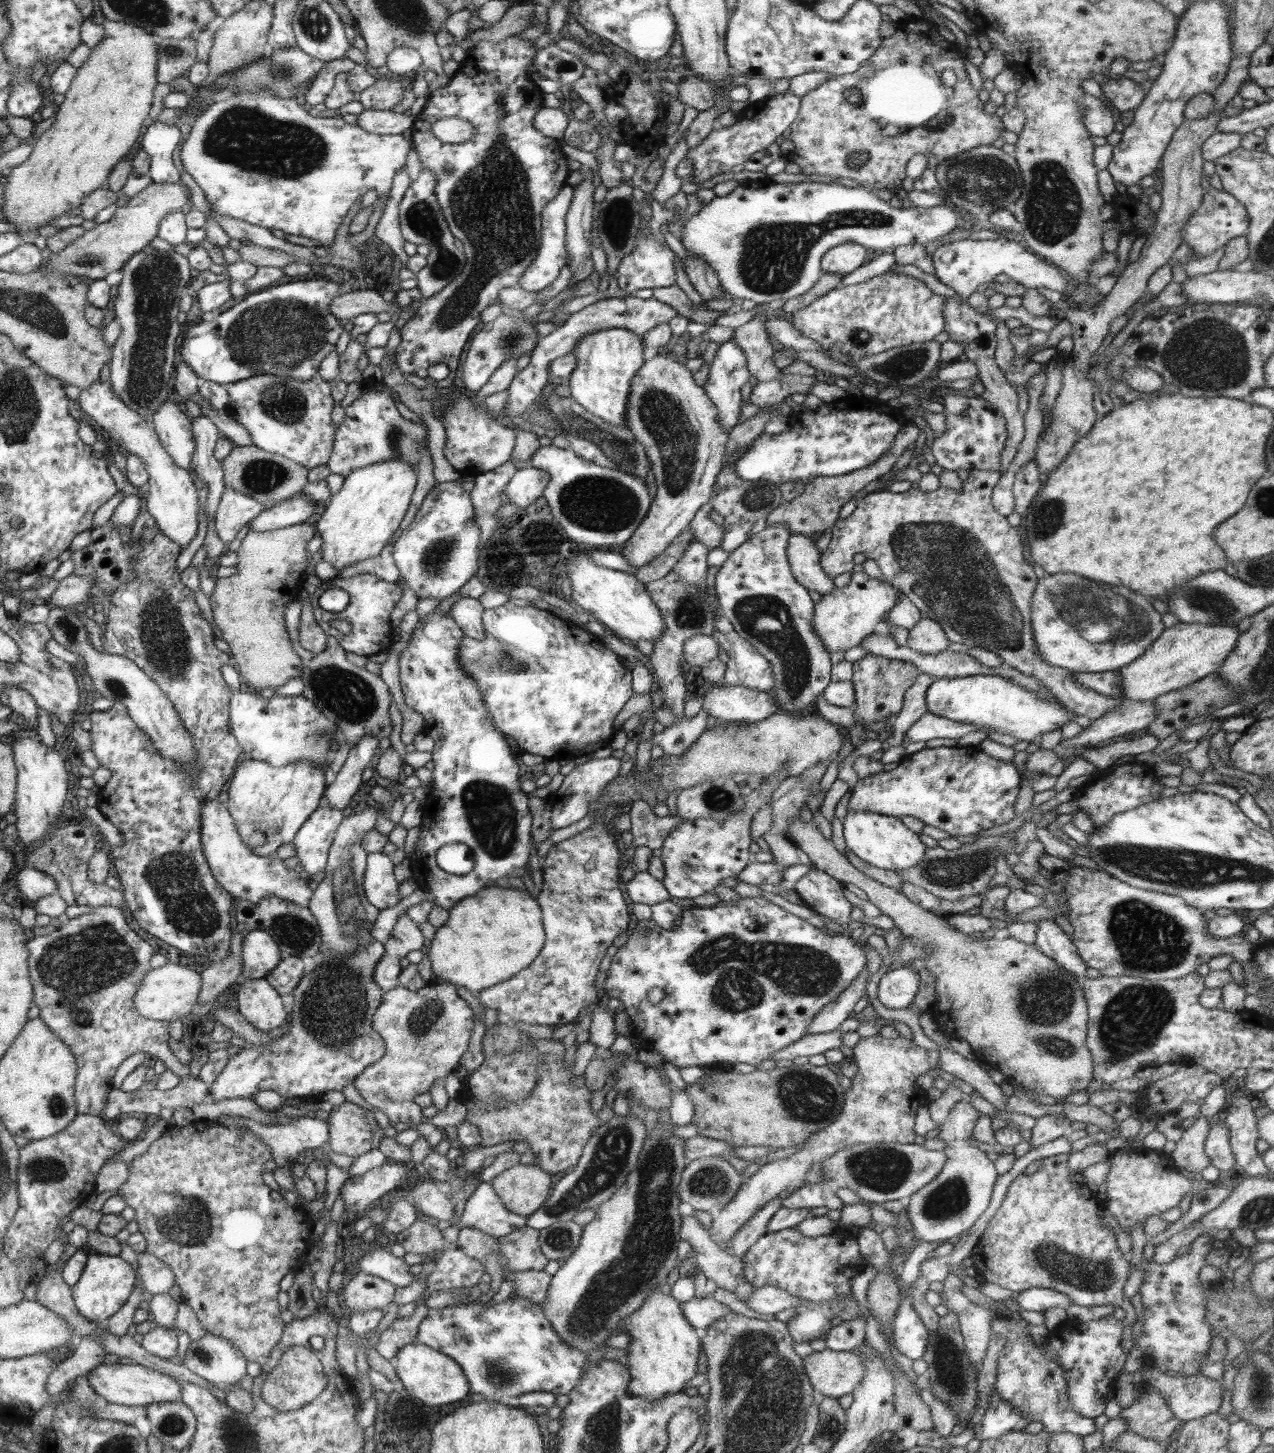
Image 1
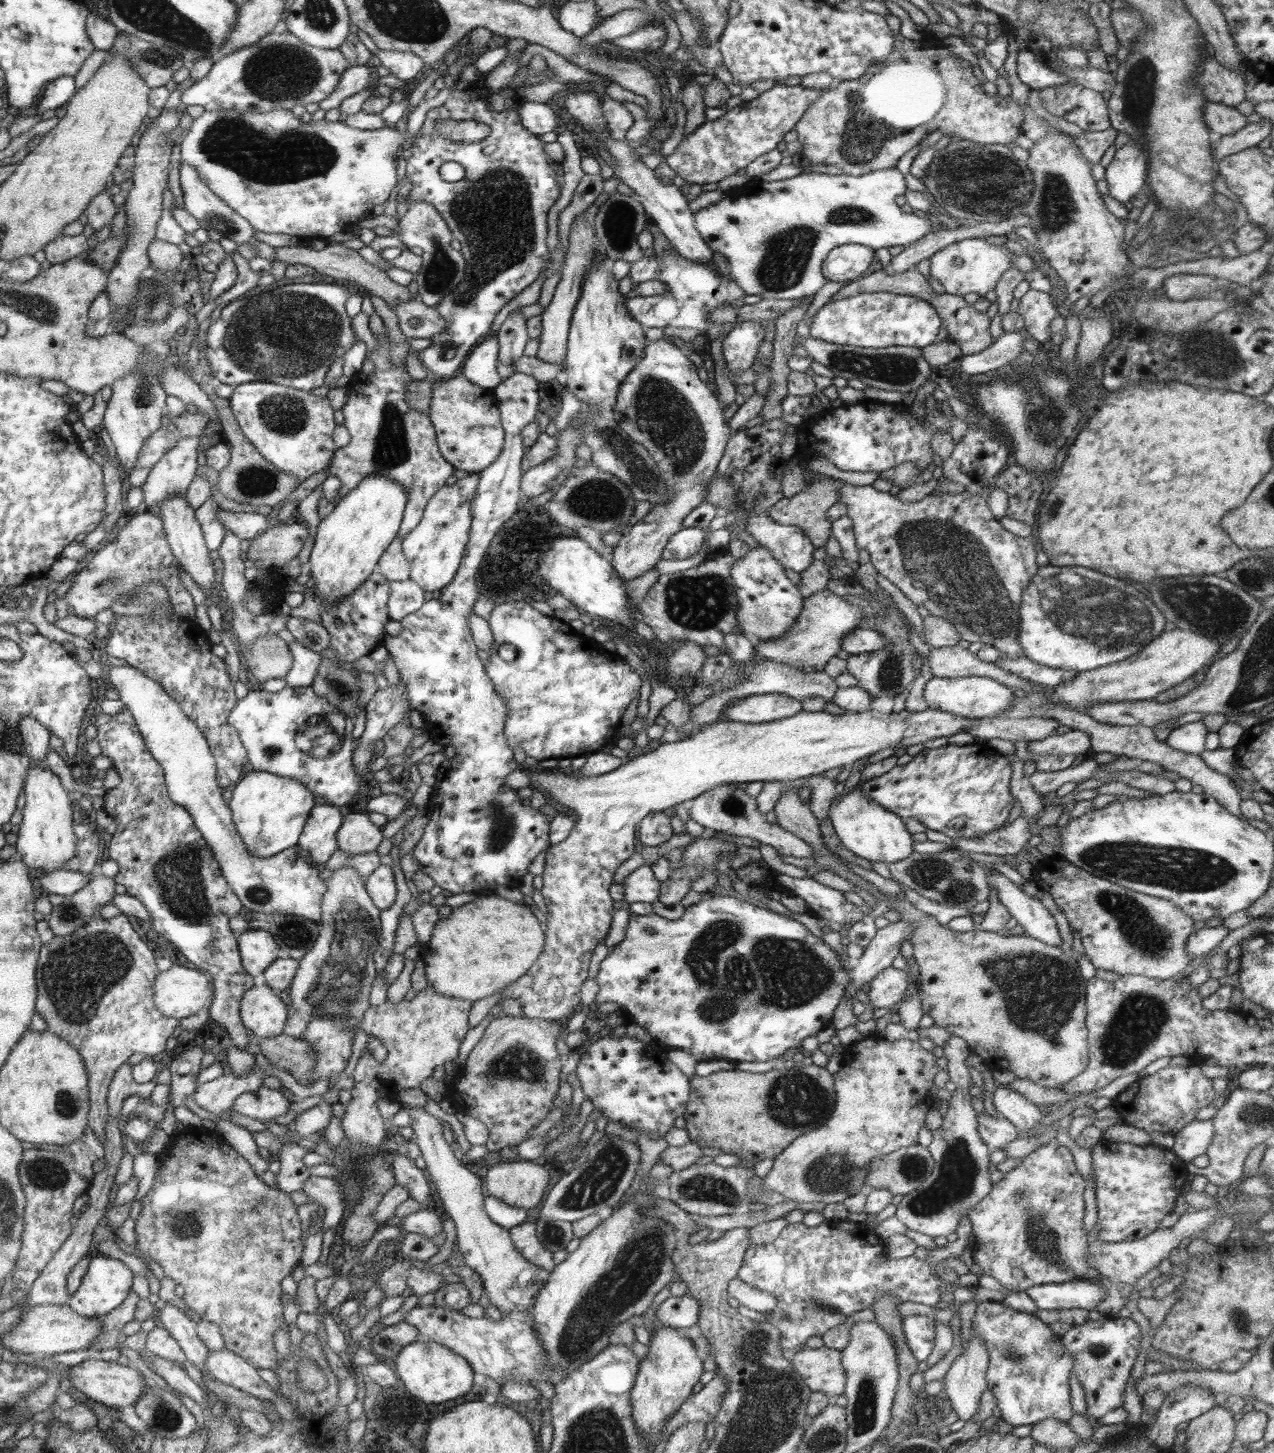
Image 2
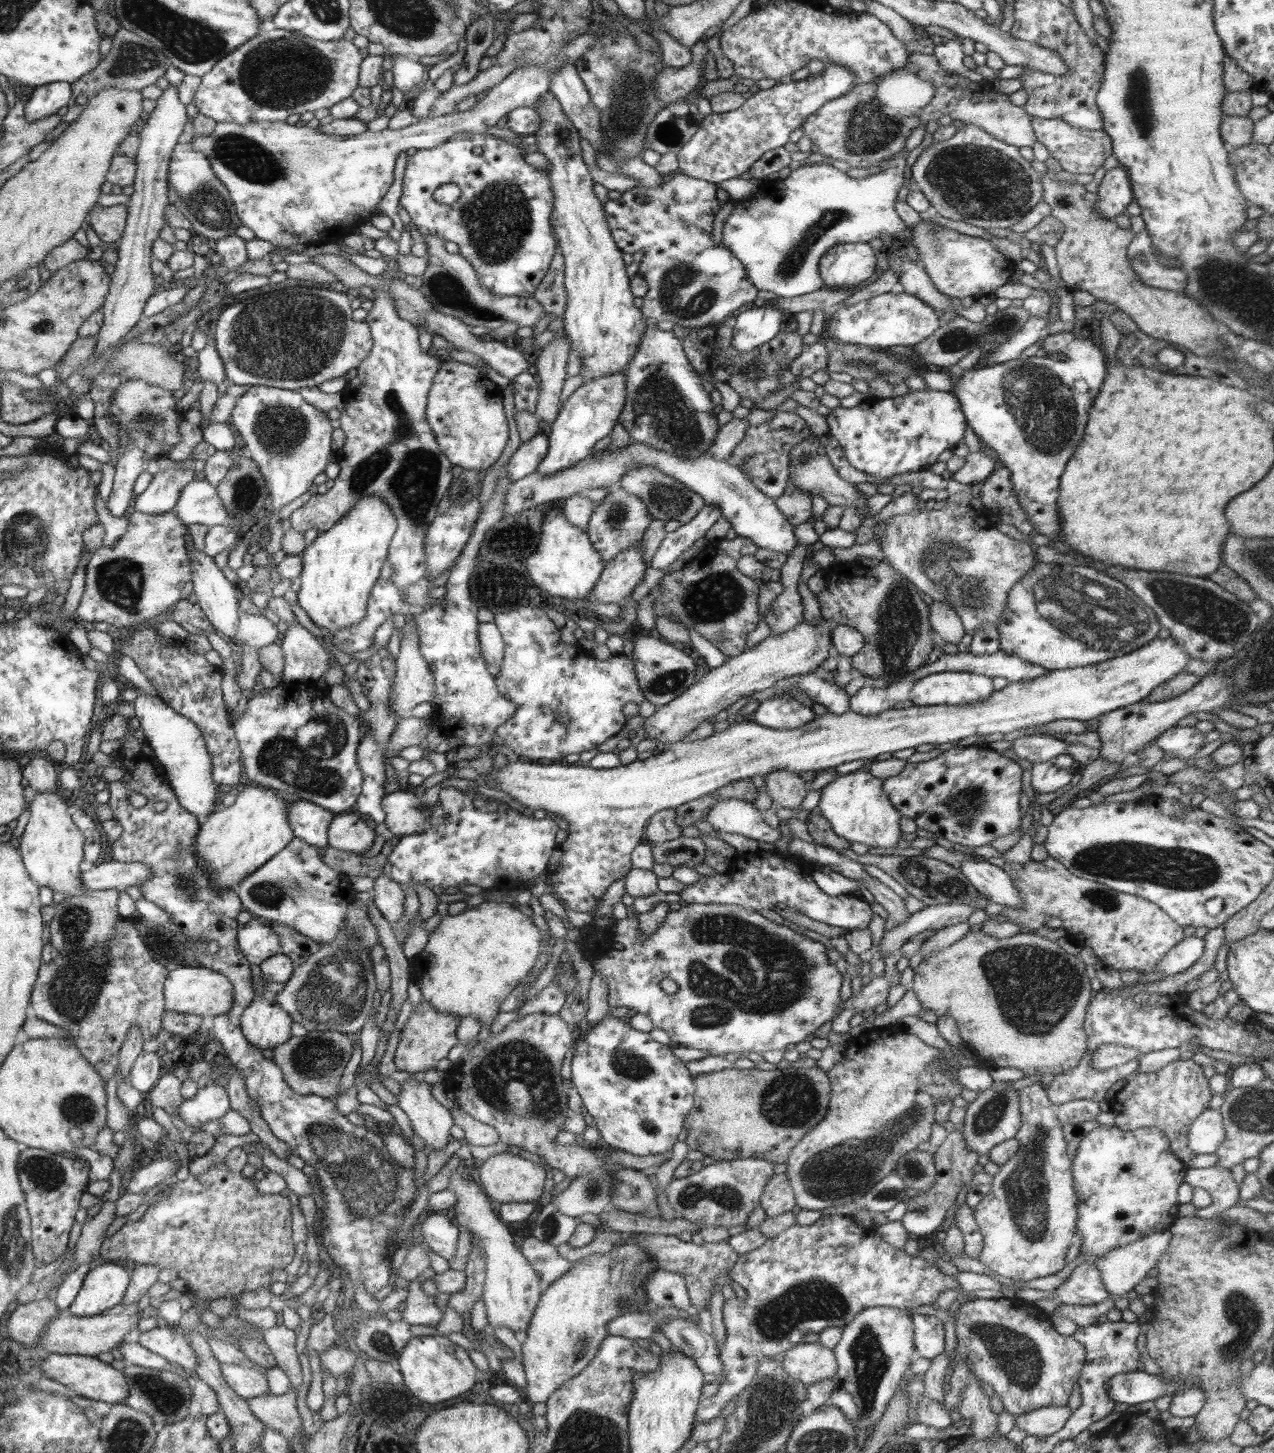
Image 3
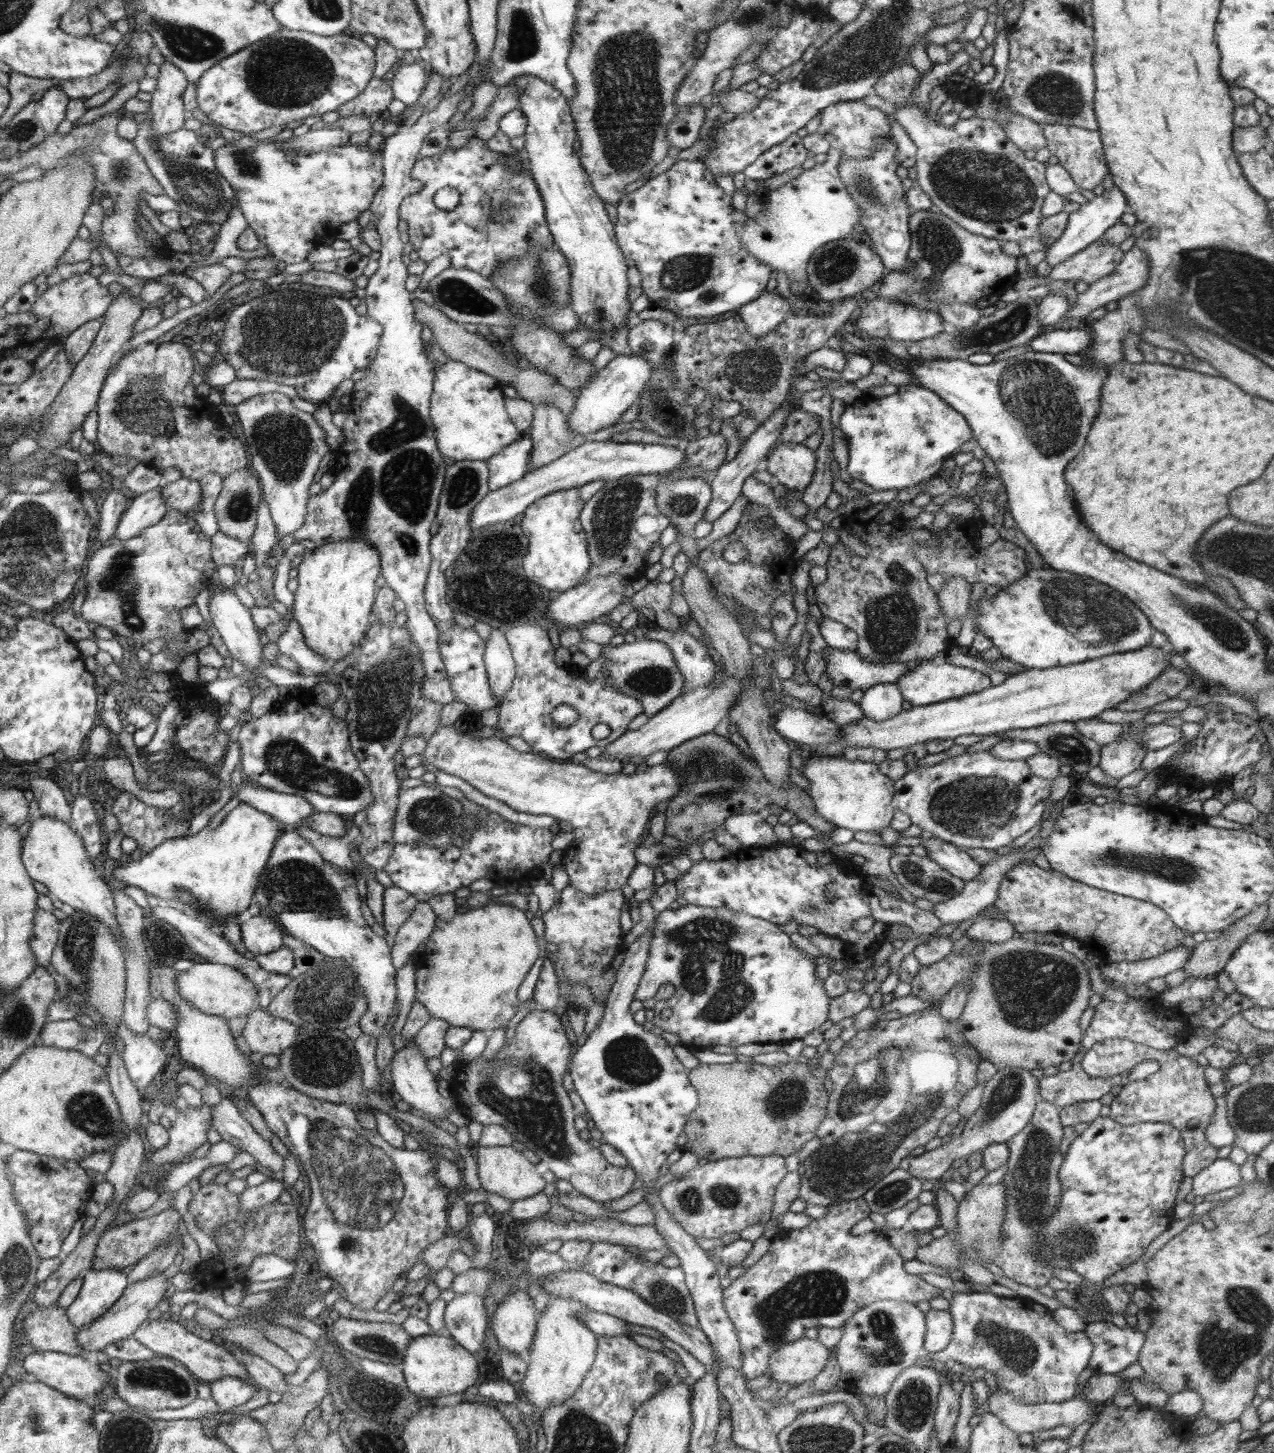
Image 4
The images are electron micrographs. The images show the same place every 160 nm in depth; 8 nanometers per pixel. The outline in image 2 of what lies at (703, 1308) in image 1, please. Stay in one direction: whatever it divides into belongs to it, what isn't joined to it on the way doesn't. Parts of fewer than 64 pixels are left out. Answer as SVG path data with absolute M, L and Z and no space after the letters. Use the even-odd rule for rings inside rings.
M689 1295L670 1296L656 1310L655 1325L666 1325L674 1328L690 1328L698 1324L700 1304Z

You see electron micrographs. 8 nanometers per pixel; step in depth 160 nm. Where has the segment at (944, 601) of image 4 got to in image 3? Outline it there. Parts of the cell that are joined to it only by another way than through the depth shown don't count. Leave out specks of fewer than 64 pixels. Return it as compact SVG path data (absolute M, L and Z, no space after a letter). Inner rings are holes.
M933 601L929 605L929 621L939 641L959 644L965 628L957 610L945 602Z

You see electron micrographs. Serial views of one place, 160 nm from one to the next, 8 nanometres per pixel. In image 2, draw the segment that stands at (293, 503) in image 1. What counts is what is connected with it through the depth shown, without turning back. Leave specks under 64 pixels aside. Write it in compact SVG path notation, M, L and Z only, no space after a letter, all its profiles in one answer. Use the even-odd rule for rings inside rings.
M220 509L217 512L217 521L243 539L245 543L264 532L266 528L279 523L273 519L273 514L264 516L258 512L231 512L225 509Z

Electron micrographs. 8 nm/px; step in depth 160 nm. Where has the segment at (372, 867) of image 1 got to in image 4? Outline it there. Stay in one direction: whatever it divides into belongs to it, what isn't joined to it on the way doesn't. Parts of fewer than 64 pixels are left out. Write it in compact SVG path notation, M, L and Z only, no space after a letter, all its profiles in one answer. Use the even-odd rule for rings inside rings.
M390 886L383 892L383 928L388 944L393 944L400 927L415 912L419 899L402 887Z

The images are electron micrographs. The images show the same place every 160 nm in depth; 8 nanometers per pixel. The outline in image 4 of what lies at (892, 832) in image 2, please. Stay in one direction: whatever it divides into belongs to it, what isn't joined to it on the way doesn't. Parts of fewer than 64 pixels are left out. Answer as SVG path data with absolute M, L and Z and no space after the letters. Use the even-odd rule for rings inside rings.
M805 754L805 763L802 766L802 776L809 782L807 794L813 800L817 814L834 826L848 828L852 832L875 832L880 834L884 828L890 828L894 811L896 810L893 797L895 792L894 781L886 776L877 764L861 760L851 761L842 757L823 757Z

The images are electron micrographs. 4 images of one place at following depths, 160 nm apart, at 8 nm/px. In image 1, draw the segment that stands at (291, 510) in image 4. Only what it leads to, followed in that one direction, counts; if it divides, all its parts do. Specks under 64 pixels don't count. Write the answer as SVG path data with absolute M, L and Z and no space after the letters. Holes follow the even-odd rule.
M262 374L228 384L226 391L229 393L229 402L225 411L248 429L252 445L292 460L308 470L326 465L330 461L334 452L332 442L336 434L336 424L330 418L330 412L334 410L334 400L330 396L330 384L324 382L320 375L316 374L312 381L300 381L286 376Z

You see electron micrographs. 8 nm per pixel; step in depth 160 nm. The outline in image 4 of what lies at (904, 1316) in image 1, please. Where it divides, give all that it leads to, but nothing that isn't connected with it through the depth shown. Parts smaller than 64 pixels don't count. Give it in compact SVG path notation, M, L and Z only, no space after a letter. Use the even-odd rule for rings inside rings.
M931 1309L926 1316L925 1353L945 1350L952 1339L953 1320L948 1311Z

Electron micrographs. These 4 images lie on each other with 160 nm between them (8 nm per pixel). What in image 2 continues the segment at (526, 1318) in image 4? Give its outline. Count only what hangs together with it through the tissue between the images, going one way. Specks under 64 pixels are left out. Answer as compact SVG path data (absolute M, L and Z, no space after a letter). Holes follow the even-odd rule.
M408 1107L414 1131L413 1142L418 1144L421 1155L426 1162L425 1172L434 1187L438 1208L445 1217L454 1220L457 1239L466 1266L476 1271L483 1280L483 1290L491 1305L494 1305L502 1316L512 1312L528 1311L536 1303L537 1295L544 1288L550 1273L531 1262L528 1262L514 1246L507 1228L493 1221L484 1208L484 1179L481 1173L468 1169L465 1160L456 1159L450 1144L442 1135L442 1122L429 1114L424 1107Z

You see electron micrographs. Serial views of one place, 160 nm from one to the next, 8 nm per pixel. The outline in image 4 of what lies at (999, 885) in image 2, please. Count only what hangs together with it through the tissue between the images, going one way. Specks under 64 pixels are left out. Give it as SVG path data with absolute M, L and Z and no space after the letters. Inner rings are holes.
M922 834L922 846L928 851L928 857L950 874L961 880L970 881L980 876L982 868L965 851L958 846L939 840L938 838Z

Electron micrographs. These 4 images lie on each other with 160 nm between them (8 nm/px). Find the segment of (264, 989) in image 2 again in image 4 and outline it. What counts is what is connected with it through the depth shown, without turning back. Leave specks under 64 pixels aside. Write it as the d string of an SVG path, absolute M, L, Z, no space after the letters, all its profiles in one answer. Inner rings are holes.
M265 1007L256 1008L248 1016L248 1022L241 1035L241 1041L250 1054L283 1053L297 1040L298 1026L288 1019L276 1018Z

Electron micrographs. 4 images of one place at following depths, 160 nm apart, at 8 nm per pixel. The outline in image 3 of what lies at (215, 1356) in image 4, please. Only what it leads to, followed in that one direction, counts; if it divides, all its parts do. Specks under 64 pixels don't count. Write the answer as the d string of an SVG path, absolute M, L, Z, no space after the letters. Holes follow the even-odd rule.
M168 1326L148 1328L148 1332L141 1332L138 1343L154 1354L168 1360L171 1364L181 1366L195 1376L198 1365L196 1352L190 1348L188 1338L182 1330Z

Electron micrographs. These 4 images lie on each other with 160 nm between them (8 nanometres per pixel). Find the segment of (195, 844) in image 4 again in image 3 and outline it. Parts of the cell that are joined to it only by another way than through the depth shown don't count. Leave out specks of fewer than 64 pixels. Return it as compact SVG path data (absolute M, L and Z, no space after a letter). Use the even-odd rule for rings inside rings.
M253 784L240 788L236 802L222 812L216 812L201 822L202 830L196 842L196 859L204 861L204 869L212 875L212 887L231 890L286 849L295 838L288 819L291 805L278 797L271 787ZM107 859L89 871L80 874L83 887L94 890L125 890L139 886L151 877L151 870L140 862L116 862Z

